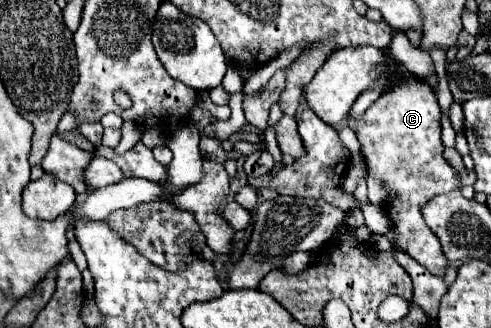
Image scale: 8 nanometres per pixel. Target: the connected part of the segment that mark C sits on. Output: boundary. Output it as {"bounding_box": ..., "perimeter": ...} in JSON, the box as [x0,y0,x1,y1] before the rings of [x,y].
{"bounding_box":[349,78,461,276],"perimeter":[[[417,78],[403,80],[403,84],[397,84],[379,96],[359,120],[349,120],[349,126],[355,130],[361,152],[367,160],[367,172],[383,180],[389,190],[383,210],[399,236],[399,246],[435,276],[445,274],[447,258],[441,250],[439,238],[425,222],[419,222],[419,208],[435,194],[461,188],[455,168],[443,158],[439,120],[441,110],[435,92]]]}

